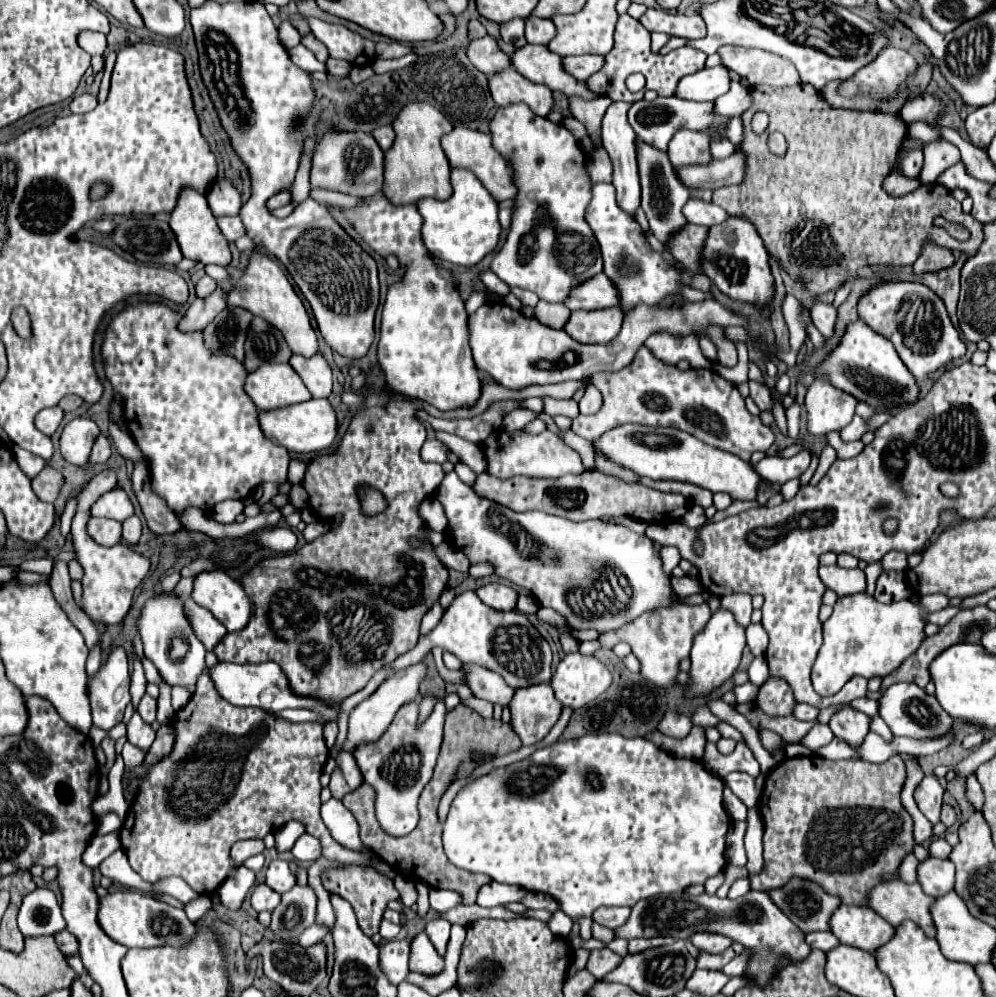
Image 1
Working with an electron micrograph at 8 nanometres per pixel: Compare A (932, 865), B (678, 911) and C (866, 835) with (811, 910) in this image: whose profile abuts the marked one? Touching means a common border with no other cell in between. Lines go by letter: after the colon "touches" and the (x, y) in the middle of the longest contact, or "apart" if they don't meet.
A: apart
B: touches (785, 914)
C: touches (812, 882)

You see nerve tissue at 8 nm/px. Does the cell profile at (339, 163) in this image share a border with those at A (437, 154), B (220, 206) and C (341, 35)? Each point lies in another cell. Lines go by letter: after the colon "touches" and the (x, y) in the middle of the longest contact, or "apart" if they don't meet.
A: touches (383, 170)
B: apart
C: apart

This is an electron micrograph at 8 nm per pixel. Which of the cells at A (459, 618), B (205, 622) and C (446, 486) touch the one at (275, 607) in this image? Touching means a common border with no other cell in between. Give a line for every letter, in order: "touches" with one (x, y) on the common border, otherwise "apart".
A: touches (404, 653)
B: touches (220, 641)
C: touches (438, 485)

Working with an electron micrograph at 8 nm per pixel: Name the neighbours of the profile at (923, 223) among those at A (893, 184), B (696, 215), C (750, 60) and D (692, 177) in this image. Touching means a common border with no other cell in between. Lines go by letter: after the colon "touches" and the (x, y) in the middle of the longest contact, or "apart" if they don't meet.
A: touches (910, 191)
B: touches (722, 208)
C: touches (775, 86)
D: touches (745, 172)

